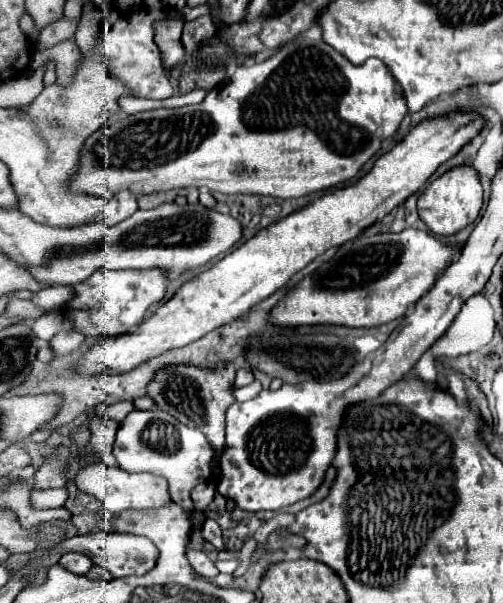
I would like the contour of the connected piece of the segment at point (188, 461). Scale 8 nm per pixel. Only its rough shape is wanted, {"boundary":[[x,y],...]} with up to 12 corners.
{"boundary":[[135,410],[113,456],[127,472],[167,478],[193,528],[189,494],[207,482],[211,446],[163,410]]}

